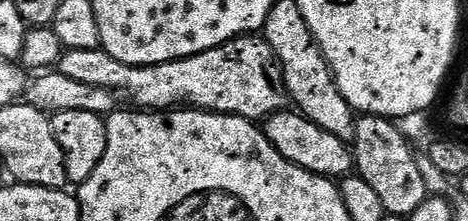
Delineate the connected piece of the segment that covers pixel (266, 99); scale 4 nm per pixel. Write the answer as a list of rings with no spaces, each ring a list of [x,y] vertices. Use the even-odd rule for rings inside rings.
[[[259,35],[235,37],[218,49],[160,65],[117,63],[117,59],[101,47],[93,51],[64,49],[57,71],[69,79],[93,83],[93,87],[123,88],[143,111],[167,111],[172,107],[191,106],[209,113],[228,113],[259,123],[273,113],[286,110],[289,105],[283,69],[273,47],[269,47],[267,40]]]

